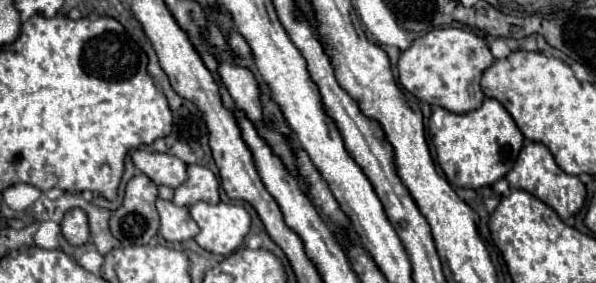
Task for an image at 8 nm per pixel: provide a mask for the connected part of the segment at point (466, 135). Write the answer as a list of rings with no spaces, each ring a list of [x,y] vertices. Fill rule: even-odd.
[[[485,99],[479,109],[463,115],[451,113],[443,107],[433,107],[433,115],[429,119],[429,135],[447,181],[453,187],[467,189],[487,187],[503,179],[511,171],[523,145],[523,133],[515,125],[509,111],[505,111],[497,99]]]

